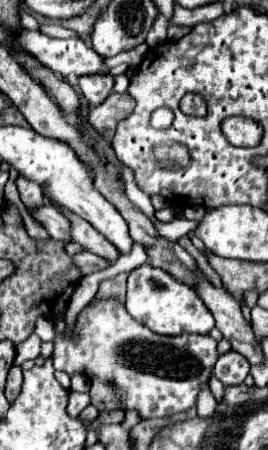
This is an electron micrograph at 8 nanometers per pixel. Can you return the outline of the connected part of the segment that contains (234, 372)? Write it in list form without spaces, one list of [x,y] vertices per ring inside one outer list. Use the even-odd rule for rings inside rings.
[[[230,350],[230,352],[224,354],[224,356],[220,356],[220,358],[216,360],[216,364],[214,364],[214,376],[216,376],[224,386],[242,384],[244,378],[248,376],[248,372],[250,372],[250,362],[248,362],[242,354],[238,354],[238,352],[234,352],[234,350]]]

